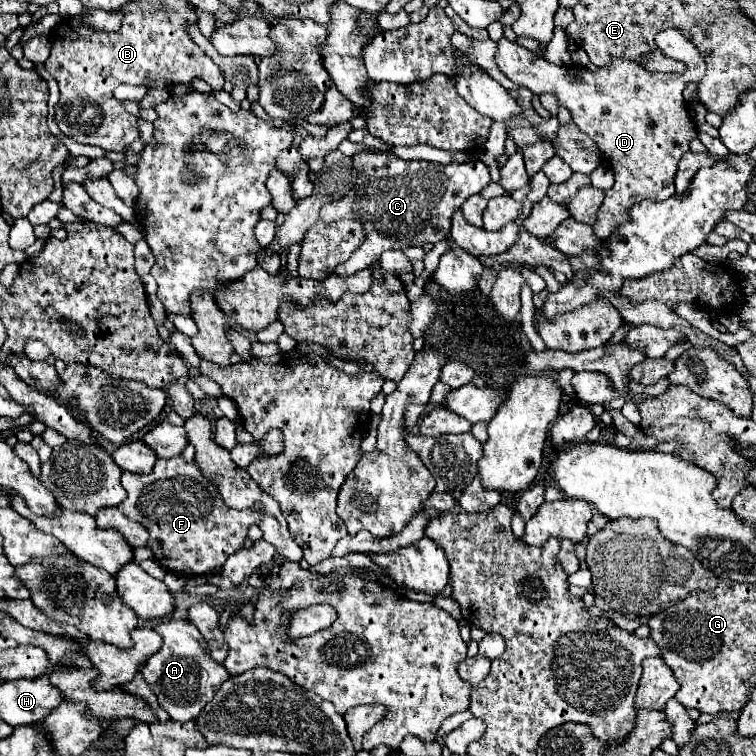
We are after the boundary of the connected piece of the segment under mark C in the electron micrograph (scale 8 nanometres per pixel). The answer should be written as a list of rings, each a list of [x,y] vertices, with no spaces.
[[[358,154],[354,156],[354,168],[358,172],[358,180],[354,188],[340,200],[326,204],[320,210],[320,218],[326,222],[334,222],[340,218],[354,218],[366,226],[366,242],[358,246],[358,250],[352,254],[350,262],[344,262],[334,270],[334,276],[350,276],[358,270],[364,270],[370,266],[370,262],[376,262],[382,252],[386,250],[404,250],[408,246],[422,246],[422,244],[436,244],[444,240],[450,234],[450,218],[460,204],[480,194],[490,184],[490,170],[484,162],[464,162],[464,164],[432,164],[424,160],[400,160],[390,158],[386,154]]]

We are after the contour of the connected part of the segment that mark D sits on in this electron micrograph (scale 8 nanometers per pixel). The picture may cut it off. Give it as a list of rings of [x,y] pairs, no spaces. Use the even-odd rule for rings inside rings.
[[[676,28],[662,30],[664,44],[684,44],[686,46],[686,62],[688,62],[688,74],[660,74],[660,72],[646,72],[642,70],[634,60],[626,58],[614,58],[612,64],[598,68],[596,72],[590,72],[582,66],[556,66],[546,62],[544,58],[534,58],[534,54],[528,48],[522,48],[518,42],[500,38],[498,40],[498,52],[496,52],[496,64],[498,68],[516,84],[526,86],[536,96],[542,92],[552,92],[558,96],[560,106],[566,106],[572,114],[572,120],[578,124],[582,132],[586,132],[598,146],[604,156],[604,160],[614,168],[616,182],[610,190],[606,190],[606,198],[598,210],[598,220],[594,224],[594,232],[598,238],[606,240],[622,222],[628,220],[630,206],[642,202],[642,200],[666,200],[672,194],[672,180],[676,176],[678,160],[688,152],[690,140],[696,138],[698,126],[694,124],[688,104],[682,98],[682,90],[688,82],[696,82],[706,72],[706,62],[700,58],[698,48],[684,38],[684,34]]]

